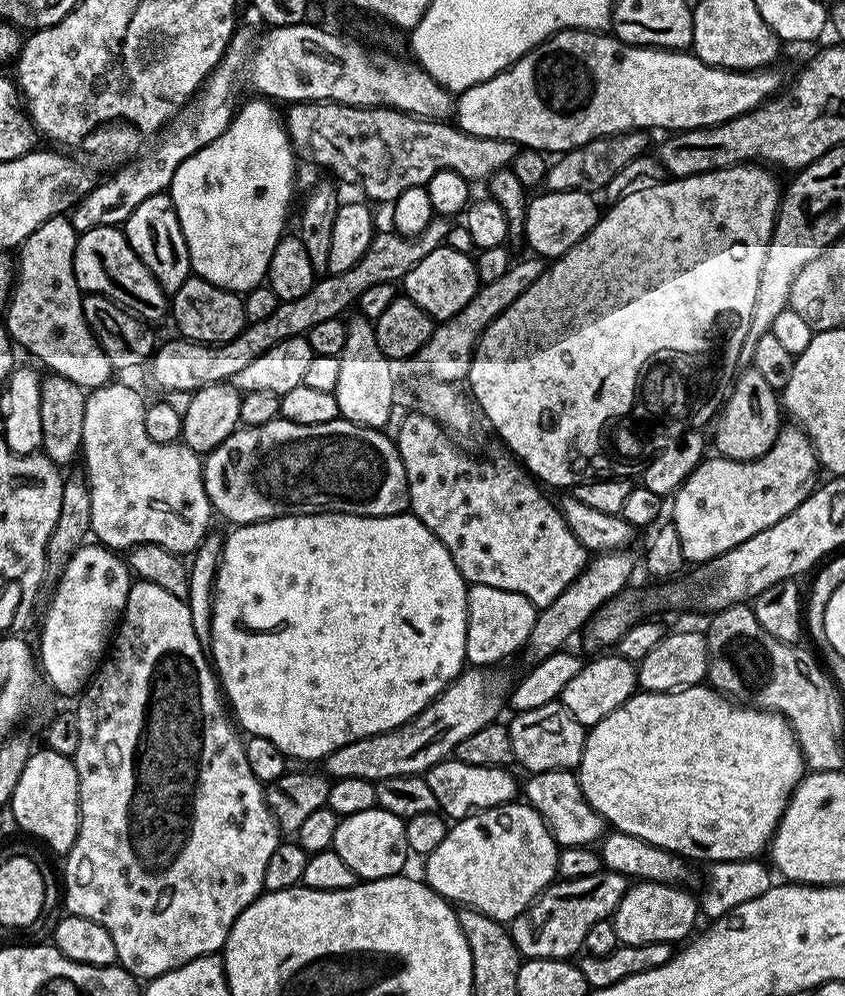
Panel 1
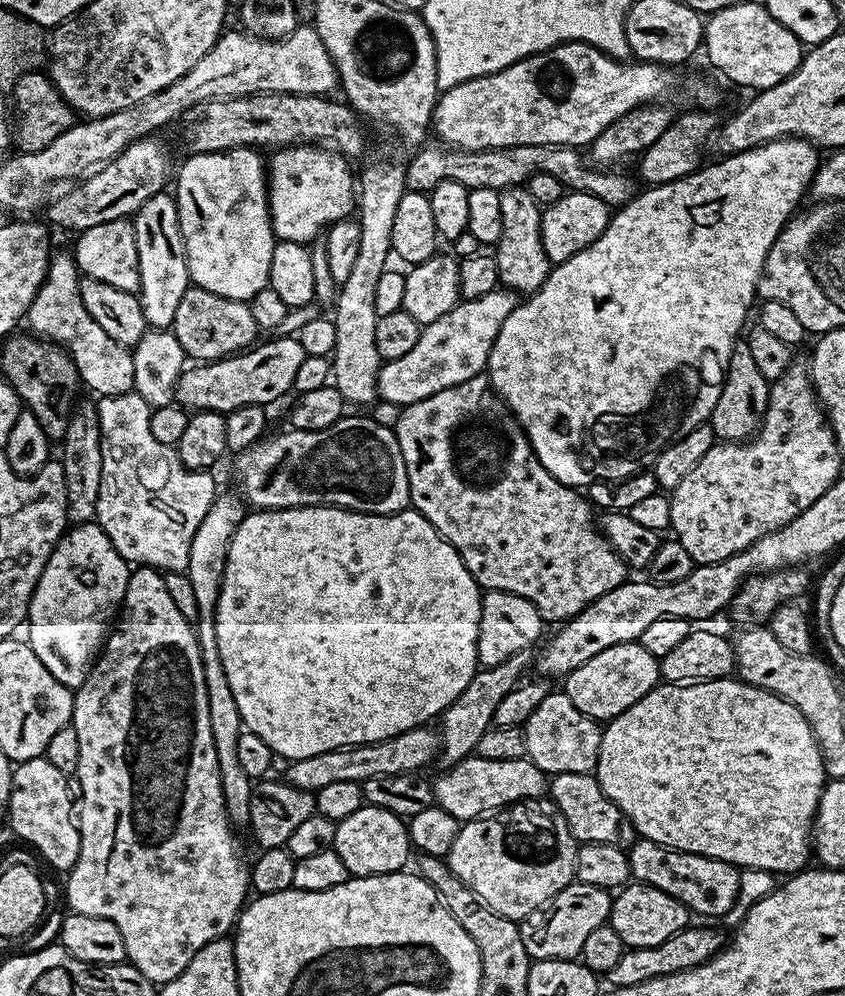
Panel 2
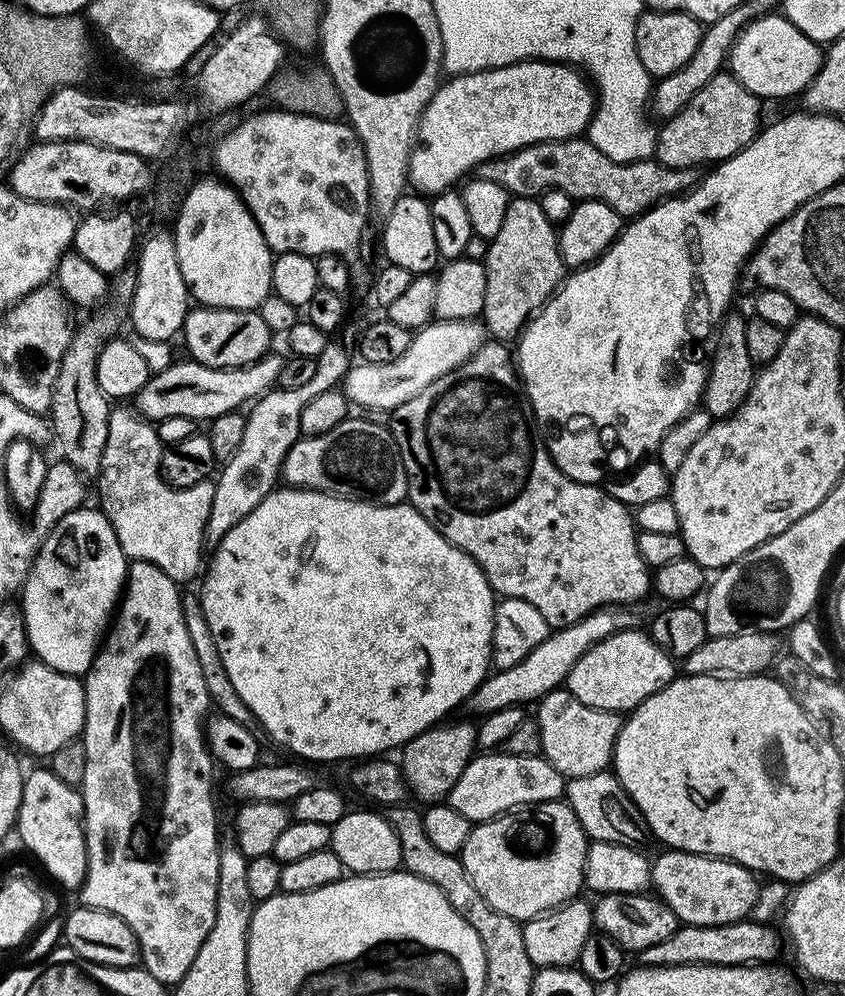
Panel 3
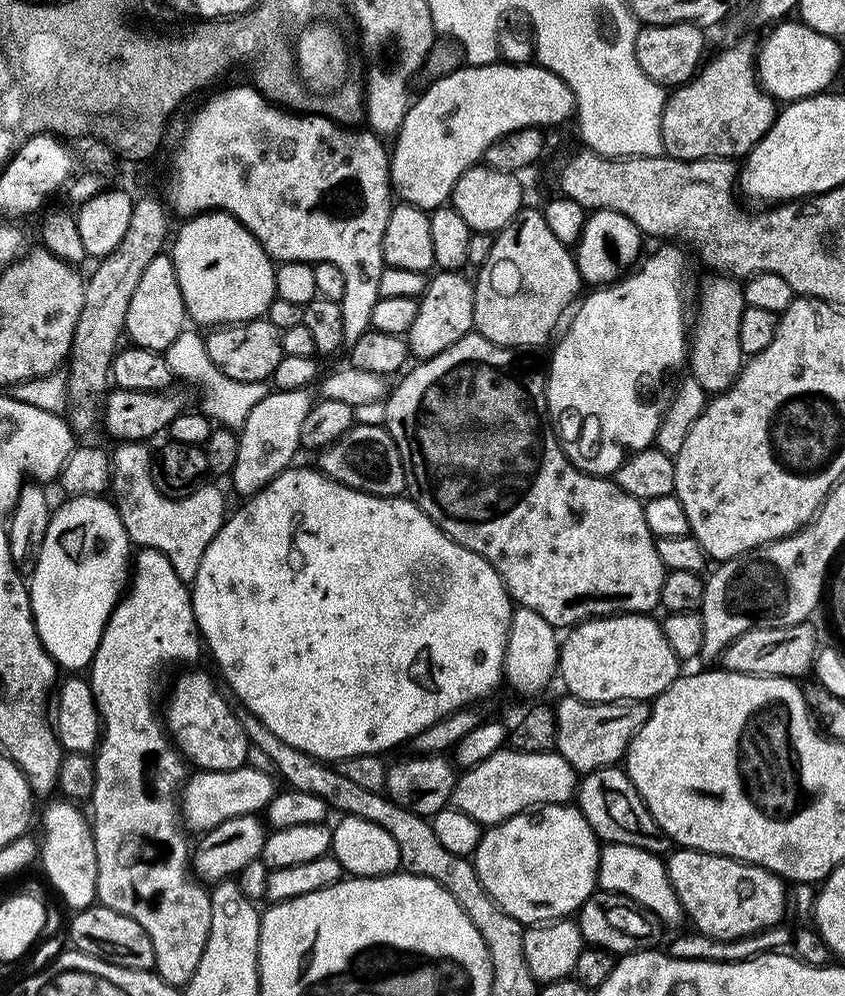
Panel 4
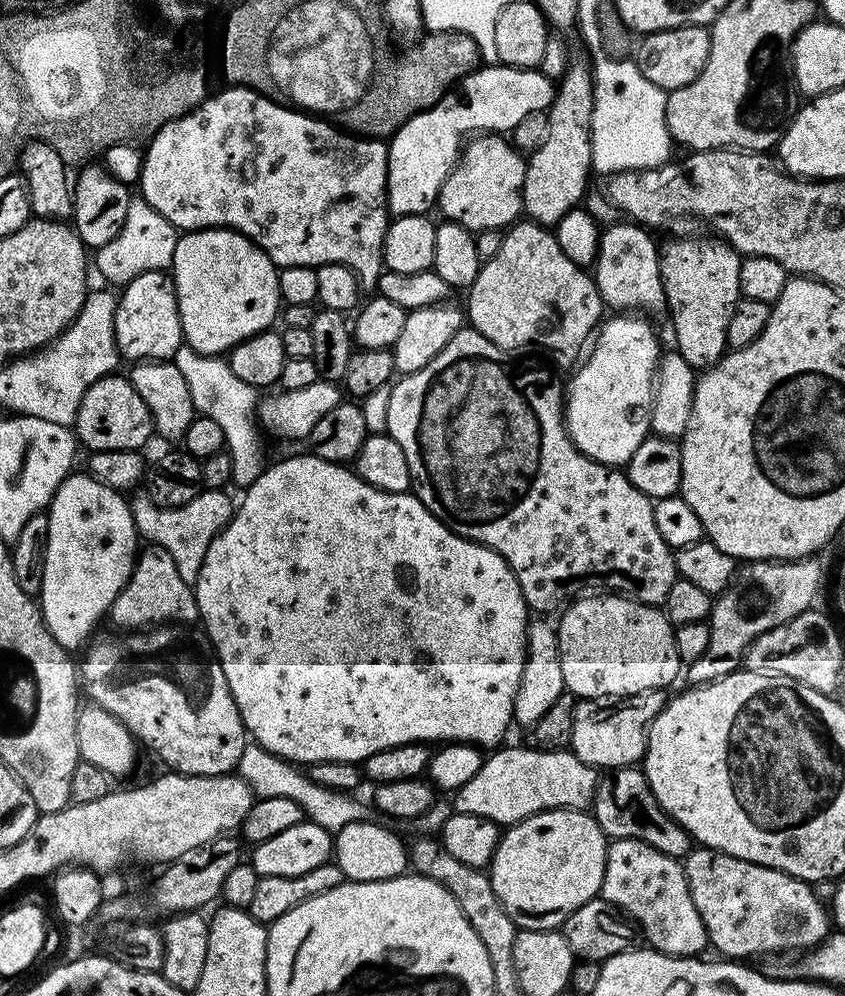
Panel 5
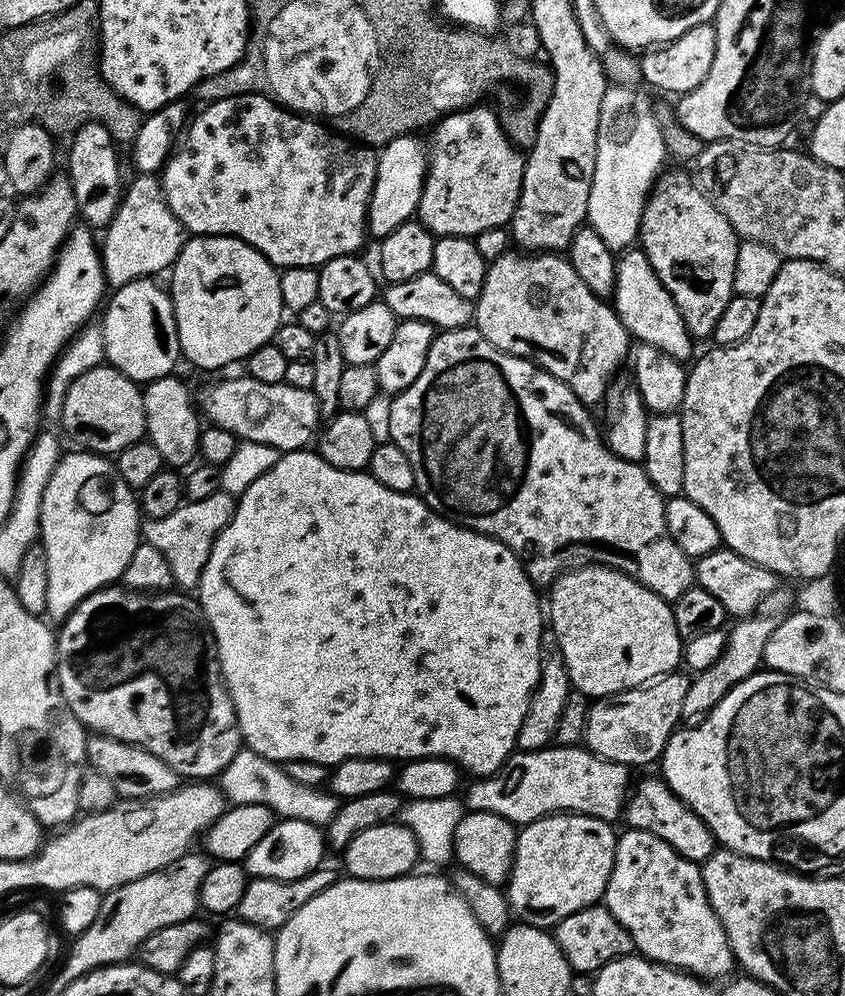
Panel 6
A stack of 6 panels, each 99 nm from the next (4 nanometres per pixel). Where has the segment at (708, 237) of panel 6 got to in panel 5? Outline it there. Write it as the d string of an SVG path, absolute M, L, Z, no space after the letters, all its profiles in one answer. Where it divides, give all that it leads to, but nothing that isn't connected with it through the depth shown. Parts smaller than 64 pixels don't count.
M719 238L672 240L660 248L660 273L667 315L672 315L675 351L697 370L712 368L729 351L728 331L740 294L739 252Z

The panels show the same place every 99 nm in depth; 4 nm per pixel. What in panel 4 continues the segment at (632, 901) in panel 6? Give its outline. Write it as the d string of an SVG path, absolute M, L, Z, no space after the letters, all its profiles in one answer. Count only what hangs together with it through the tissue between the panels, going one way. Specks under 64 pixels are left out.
M605 843L600 850L600 865L596 878L603 891L629 896L665 925L676 924L685 919L684 907L680 905L678 894L674 894L674 886L668 877L668 865L655 852L648 852L638 846Z

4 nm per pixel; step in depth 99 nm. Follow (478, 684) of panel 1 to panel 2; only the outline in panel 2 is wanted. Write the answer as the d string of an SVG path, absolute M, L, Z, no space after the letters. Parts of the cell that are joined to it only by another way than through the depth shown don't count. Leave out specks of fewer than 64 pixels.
M431 727L411 728L394 738L386 738L373 744L355 744L352 748L326 750L326 754L314 754L310 758L293 760L288 768L286 779L289 784L315 794L322 786L334 782L354 782L363 785L378 774L402 774L403 772L419 773L431 760L437 759L441 737L431 732Z

